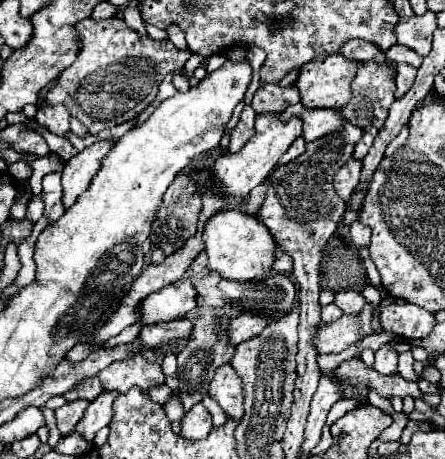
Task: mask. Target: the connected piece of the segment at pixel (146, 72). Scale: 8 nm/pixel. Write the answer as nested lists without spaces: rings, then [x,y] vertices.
[[[118,17],[104,21],[84,19],[76,25],[76,31],[82,39],[82,49],[76,61],[62,71],[58,83],[46,95],[46,103],[66,105],[68,113],[86,127],[88,135],[126,123],[142,113],[156,99],[162,79],[174,69],[182,69],[192,55],[188,49],[178,49],[172,41],[142,37]]]

